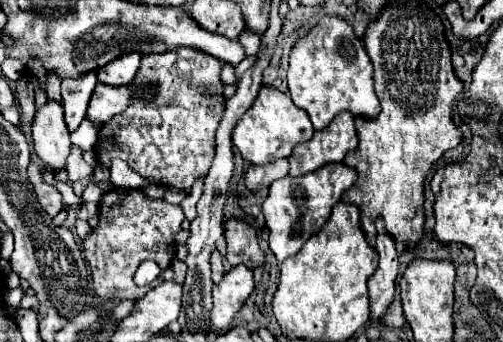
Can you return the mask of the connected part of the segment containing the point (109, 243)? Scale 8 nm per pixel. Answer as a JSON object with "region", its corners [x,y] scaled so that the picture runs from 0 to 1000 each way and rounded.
{"region":[[[221,556],[197,591],[197,655],[165,708],[169,754],[181,784],[185,842],[197,883],[276,877],[300,836],[324,825],[316,807],[296,836],[272,836],[264,801],[280,766],[304,760],[320,789],[336,784],[348,749],[348,684],[368,643],[356,602],[320,585],[292,585],[276,556]]]}

